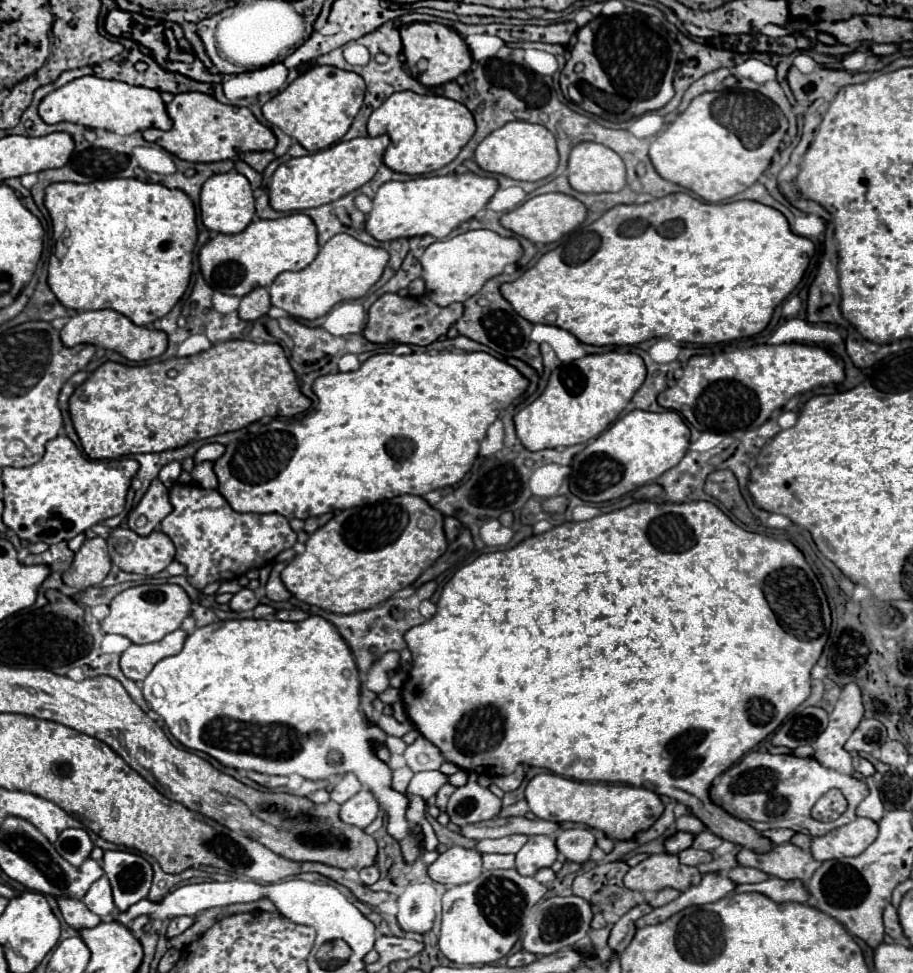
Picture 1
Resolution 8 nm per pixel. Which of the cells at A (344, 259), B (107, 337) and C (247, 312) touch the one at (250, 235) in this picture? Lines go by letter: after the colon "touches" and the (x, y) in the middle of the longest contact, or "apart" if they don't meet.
A: touches (295, 270)
B: apart
C: touches (252, 290)

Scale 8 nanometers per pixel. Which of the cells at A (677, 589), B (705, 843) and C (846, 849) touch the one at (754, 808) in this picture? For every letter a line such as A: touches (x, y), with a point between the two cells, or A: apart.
A: touches (722, 807)
B: apart
C: touches (835, 828)

